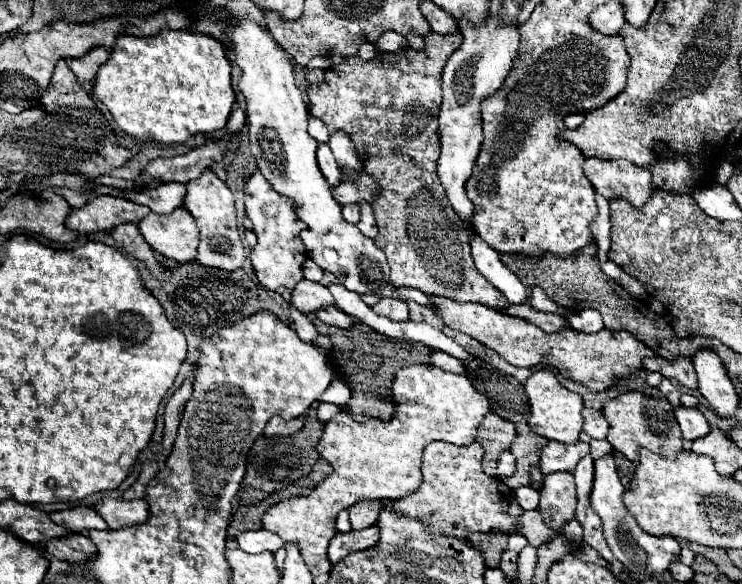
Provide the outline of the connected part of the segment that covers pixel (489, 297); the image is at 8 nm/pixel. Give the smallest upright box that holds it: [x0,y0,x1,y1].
[309,34,509,308]

